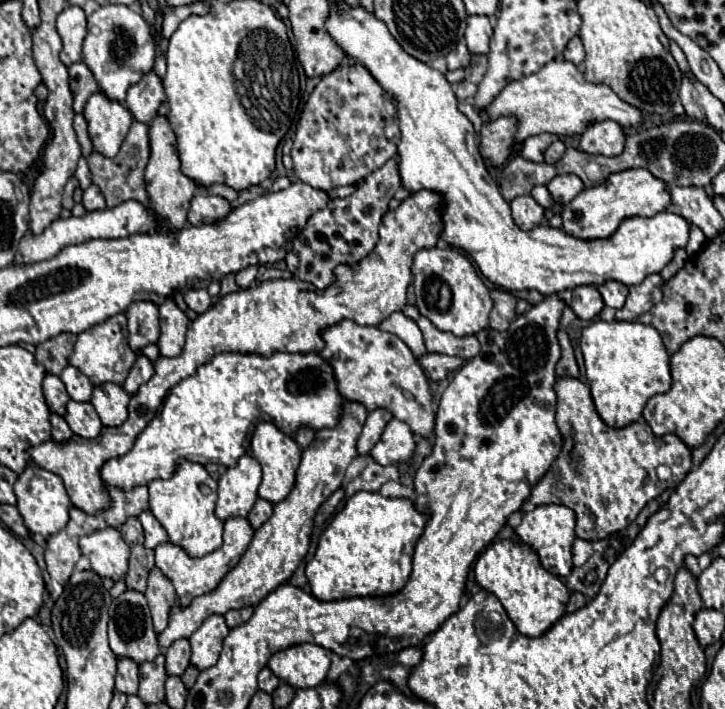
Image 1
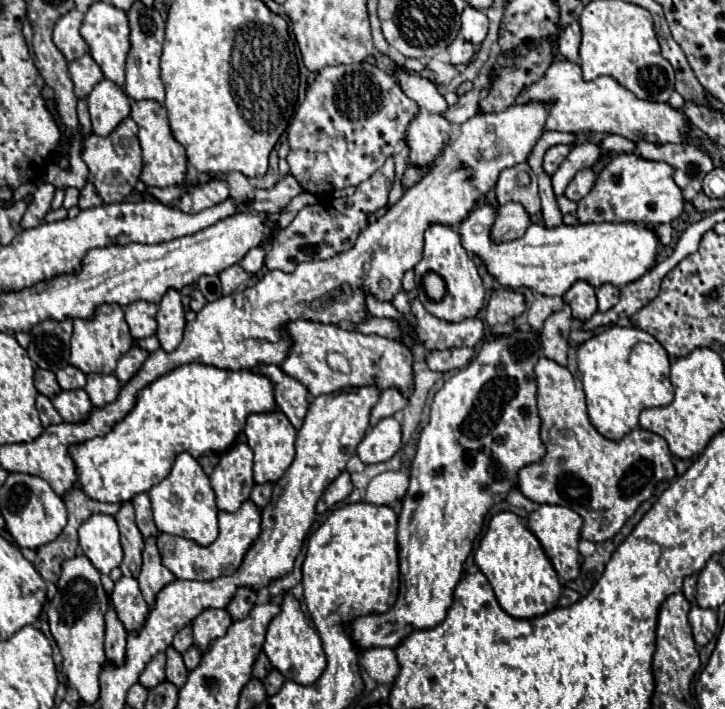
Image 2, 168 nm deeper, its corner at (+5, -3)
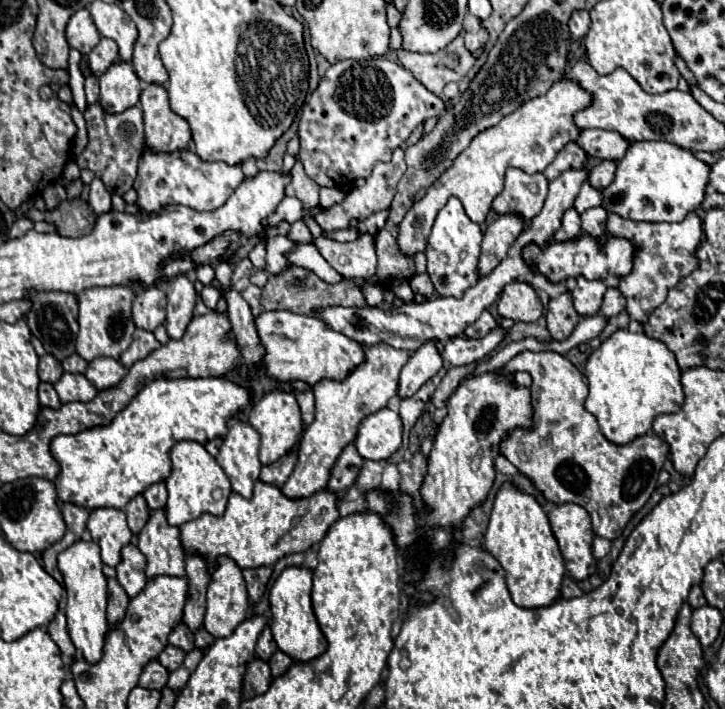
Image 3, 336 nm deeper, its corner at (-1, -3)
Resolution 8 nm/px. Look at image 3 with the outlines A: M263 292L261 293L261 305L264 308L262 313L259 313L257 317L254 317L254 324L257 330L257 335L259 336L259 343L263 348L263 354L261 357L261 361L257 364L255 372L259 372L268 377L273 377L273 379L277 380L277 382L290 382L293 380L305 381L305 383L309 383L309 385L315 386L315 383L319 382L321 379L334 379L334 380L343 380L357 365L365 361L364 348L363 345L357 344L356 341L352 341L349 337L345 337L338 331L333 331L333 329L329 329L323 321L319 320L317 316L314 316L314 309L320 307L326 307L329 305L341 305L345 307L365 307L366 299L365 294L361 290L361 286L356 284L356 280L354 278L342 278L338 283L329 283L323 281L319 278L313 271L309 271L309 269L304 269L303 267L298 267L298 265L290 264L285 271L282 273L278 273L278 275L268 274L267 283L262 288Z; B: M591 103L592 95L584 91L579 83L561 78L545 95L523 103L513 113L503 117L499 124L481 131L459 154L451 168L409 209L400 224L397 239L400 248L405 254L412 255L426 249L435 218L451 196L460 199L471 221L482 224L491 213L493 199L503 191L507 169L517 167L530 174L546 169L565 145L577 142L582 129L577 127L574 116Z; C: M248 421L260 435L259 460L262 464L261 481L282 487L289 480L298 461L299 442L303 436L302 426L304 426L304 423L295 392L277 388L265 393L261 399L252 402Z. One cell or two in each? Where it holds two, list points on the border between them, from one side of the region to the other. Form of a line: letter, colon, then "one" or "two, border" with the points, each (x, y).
A: two, border (264, 310), (286, 309), (298, 314), (313, 314)
B: one
C: two, border (298, 443), (296, 442), (283, 456), (262, 466)

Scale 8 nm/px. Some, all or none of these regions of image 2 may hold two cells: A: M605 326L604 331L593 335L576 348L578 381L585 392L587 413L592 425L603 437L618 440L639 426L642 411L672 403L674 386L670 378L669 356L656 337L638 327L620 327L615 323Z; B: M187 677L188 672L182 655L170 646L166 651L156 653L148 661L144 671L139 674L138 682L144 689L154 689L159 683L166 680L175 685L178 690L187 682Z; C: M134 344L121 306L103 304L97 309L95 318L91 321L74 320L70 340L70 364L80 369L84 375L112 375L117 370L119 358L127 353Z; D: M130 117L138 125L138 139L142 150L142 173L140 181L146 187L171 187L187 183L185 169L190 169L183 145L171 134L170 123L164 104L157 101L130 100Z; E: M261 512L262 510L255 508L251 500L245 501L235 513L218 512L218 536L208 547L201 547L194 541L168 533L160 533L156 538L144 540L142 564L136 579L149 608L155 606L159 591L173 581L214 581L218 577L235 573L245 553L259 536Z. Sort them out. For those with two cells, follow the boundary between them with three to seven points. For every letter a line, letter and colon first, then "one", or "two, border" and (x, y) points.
A: one
B: two, border (164, 651), (165, 663), (163, 671), (166, 679)
C: one
D: one
E: two, border (156, 538), (155, 543), (160, 562), (176, 579)

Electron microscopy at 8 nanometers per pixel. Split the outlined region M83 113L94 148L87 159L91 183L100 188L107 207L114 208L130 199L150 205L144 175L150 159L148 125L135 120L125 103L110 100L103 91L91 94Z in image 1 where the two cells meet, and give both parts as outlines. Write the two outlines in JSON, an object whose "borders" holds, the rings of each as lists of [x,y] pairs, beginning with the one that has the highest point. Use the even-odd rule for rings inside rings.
{"borders":[[[[97,91],[88,98],[83,113],[88,121],[89,138],[91,138],[94,151],[100,152],[108,158],[114,158],[118,154],[132,122],[135,120],[128,107],[123,102],[112,101],[110,98],[105,97],[103,91]]],[[[137,120],[132,122],[132,126],[130,126],[130,130],[114,158],[108,158],[100,154],[100,152],[92,151],[92,154],[87,159],[91,172],[91,183],[100,188],[108,208],[114,208],[114,206],[118,206],[118,204],[130,199],[150,205],[144,175],[148,159],[150,159],[148,125]]]]}

